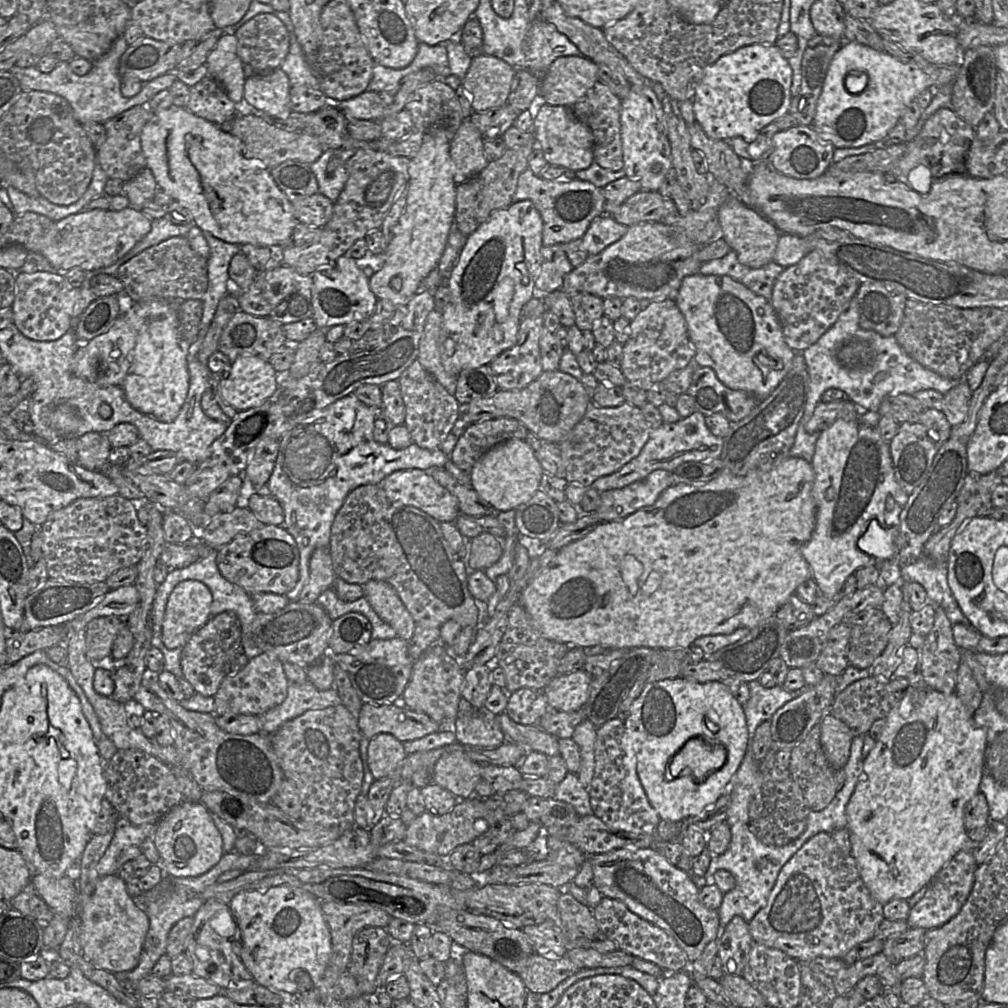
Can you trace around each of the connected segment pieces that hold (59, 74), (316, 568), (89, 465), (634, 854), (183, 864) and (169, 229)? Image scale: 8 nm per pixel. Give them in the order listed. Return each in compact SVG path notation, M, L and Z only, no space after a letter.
M120 35L103 56L92 61L91 70L83 76L75 74L71 70L69 62L66 61L58 61L56 67L49 73L42 73L35 66L19 68L15 65L11 67L9 72L18 80L22 91L50 92L65 98L73 110L75 119L80 124L87 122L104 124L109 119L136 105L148 105L153 96L164 89L169 89L178 80L175 74L166 73L144 83L141 91L134 97L124 97L121 93L119 62L128 46L124 36Z
M329 547L315 549L309 561L309 580L298 602L315 603L322 592L332 588L336 578Z
M89 432L76 439L77 463L90 471L100 471L109 463L111 446L105 433Z
M653 848L614 849L587 856L593 868L593 885L604 897L623 902L644 920L658 926L675 939L685 951L689 966L706 945L718 939L721 932L717 910L710 910L699 901L699 889L688 872L672 865Z
M183 801L157 824L154 844L161 856L161 869L168 876L198 877L211 870L224 855L223 839L212 813L200 802Z
M165 216L162 218L153 219L151 223L151 230L139 242L137 242L135 246L126 255L117 260L111 266L85 272L86 274L93 272L94 276L98 274L110 273L116 275L121 265L123 265L124 263L126 263L145 249L155 246L171 237L187 237L192 227L193 226L191 226L191 224L173 224Z

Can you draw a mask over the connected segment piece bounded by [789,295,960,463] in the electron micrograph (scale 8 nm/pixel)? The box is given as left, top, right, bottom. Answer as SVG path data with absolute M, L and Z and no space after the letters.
M856 295L837 321L816 343L801 353L809 374L808 394L804 413L789 453L790 456L802 458L809 463L812 462L819 433L807 433L805 425L827 389L841 389L861 410L878 411L882 400L887 396L914 395L927 389L937 390L945 395L960 381L945 378L922 366L903 350L894 335L885 337L875 331L861 328Z

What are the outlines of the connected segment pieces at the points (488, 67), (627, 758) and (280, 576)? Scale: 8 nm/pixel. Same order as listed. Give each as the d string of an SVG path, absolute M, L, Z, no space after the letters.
M492 55L471 58L461 85L471 99L473 112L484 112L505 105L515 69Z
M619 718L611 719L597 728L595 771L588 792L593 814L614 831L652 833L661 821L639 780L632 738L629 737L625 721Z
M264 525L247 534L240 534L230 543L217 550L217 566L230 583L241 587L249 595L273 593L286 595L299 578L299 550L293 537L282 526Z

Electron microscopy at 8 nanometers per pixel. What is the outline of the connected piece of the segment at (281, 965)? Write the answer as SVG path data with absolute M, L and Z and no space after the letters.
M291 886L271 887L265 892L242 891L232 898L228 905L236 923L236 932L231 939L232 949L256 983L269 990L276 989L290 994L299 992L298 976L301 973L309 973L313 984L318 983L332 953L331 935L321 903L315 895Z

